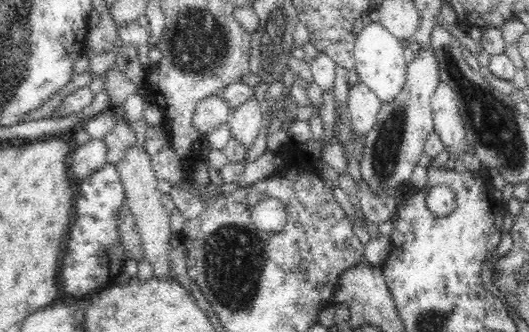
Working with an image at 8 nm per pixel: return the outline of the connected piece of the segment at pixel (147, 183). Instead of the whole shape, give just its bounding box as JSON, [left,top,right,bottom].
[116,146,174,278]

